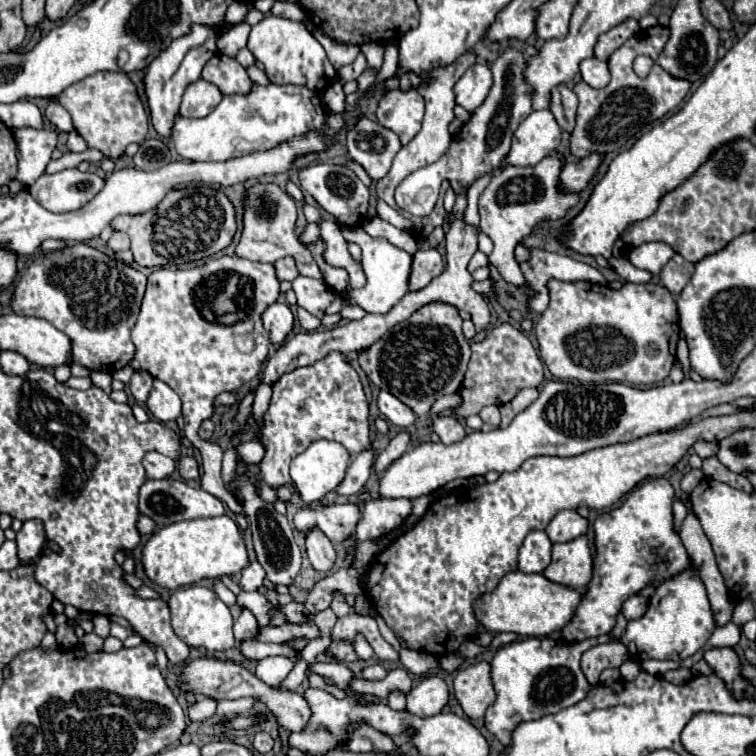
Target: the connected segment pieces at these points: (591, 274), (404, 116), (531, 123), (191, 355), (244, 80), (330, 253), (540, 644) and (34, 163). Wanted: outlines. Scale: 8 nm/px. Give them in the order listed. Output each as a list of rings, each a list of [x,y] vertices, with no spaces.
[[[516,246],[516,260],[526,276],[526,280],[534,286],[538,296],[530,298],[530,310],[542,314],[548,308],[550,294],[548,294],[548,282],[550,280],[562,280],[562,282],[596,282],[596,284],[608,284],[608,280],[602,276],[600,270],[576,262],[570,256]]]
[[[388,78],[384,86],[390,90],[378,104],[378,122],[396,132],[402,146],[406,146],[418,132],[424,118],[424,98],[416,92],[402,92],[396,78]]]
[[[540,110],[540,112],[532,112],[520,126],[518,126],[518,130],[514,132],[514,138],[512,138],[512,148],[510,148],[510,152],[504,156],[504,166],[500,166],[500,170],[502,168],[506,168],[506,166],[536,166],[542,158],[546,158],[552,150],[556,150],[556,146],[560,144],[560,138],[562,138],[562,130],[560,130],[560,126],[556,124],[556,120],[554,120],[554,116],[552,116],[552,112],[550,110]]]
[[[242,196],[242,212],[236,212],[237,231],[232,243],[216,254],[216,258],[208,260],[202,266],[190,268],[187,265],[158,267],[148,276],[146,294],[142,300],[142,310],[138,314],[138,322],[132,328],[132,342],[136,346],[136,356],[130,362],[134,370],[146,370],[154,378],[166,382],[182,400],[182,414],[184,414],[184,436],[202,452],[202,488],[216,498],[220,498],[232,512],[244,514],[238,500],[224,488],[220,478],[222,466],[222,450],[216,444],[202,442],[198,436],[198,428],[204,420],[214,414],[214,396],[220,392],[234,392],[242,384],[250,382],[260,374],[262,362],[268,356],[270,338],[262,334],[262,314],[264,310],[276,302],[280,296],[280,280],[276,278],[276,268],[264,262],[252,262],[246,258],[234,255],[234,249],[240,241],[243,230],[242,214],[244,211]]]
[[[216,54],[208,60],[202,70],[202,78],[216,84],[222,94],[248,94],[254,86],[246,68],[224,54]]]
[[[306,204],[304,206],[304,214],[306,214],[306,220],[308,222],[316,222],[320,226],[320,240],[324,242],[324,260],[330,264],[330,266],[336,266],[336,268],[344,268],[350,276],[350,284],[352,288],[362,288],[364,282],[366,282],[366,276],[362,272],[362,266],[360,262],[356,262],[350,252],[348,252],[348,242],[346,238],[342,236],[340,228],[336,222],[332,220],[326,220],[322,218],[322,214]]]
[[[604,634],[568,644],[564,640],[554,640],[546,636],[546,638],[524,638],[502,646],[490,662],[496,700],[492,706],[488,706],[484,716],[488,732],[494,734],[502,742],[502,746],[510,746],[512,744],[510,736],[514,734],[516,726],[520,726],[524,720],[528,722],[528,720],[538,720],[544,714],[558,714],[560,710],[584,700],[590,694],[592,684],[580,670],[580,656],[592,646],[606,644],[610,640],[612,636]]]
[[[54,128],[14,130],[14,138],[18,144],[18,176],[16,178],[24,186],[32,186],[32,182],[36,182],[36,178],[44,174],[44,168],[50,162],[52,150],[56,148],[58,134],[60,132]]]

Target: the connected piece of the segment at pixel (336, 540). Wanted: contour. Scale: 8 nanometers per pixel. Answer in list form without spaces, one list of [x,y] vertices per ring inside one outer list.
[[[334,504],[300,508],[294,516],[294,526],[302,536],[308,534],[308,530],[318,528],[332,544],[342,544],[356,530],[358,520],[360,510],[356,504]]]

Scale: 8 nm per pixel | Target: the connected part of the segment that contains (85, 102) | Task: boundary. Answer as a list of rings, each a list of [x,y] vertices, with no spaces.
[[[96,72],[82,82],[68,86],[56,100],[70,112],[74,128],[86,144],[90,148],[98,148],[110,160],[122,158],[128,144],[140,144],[146,140],[150,124],[148,114],[136,86],[122,72]]]

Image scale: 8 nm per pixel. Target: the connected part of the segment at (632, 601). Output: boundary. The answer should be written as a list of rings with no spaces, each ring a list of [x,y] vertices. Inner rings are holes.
[[[636,594],[636,596],[632,596],[632,598],[628,598],[628,600],[624,602],[622,614],[624,614],[626,620],[636,620],[636,618],[642,618],[642,616],[644,616],[646,608],[648,608],[648,598]]]

